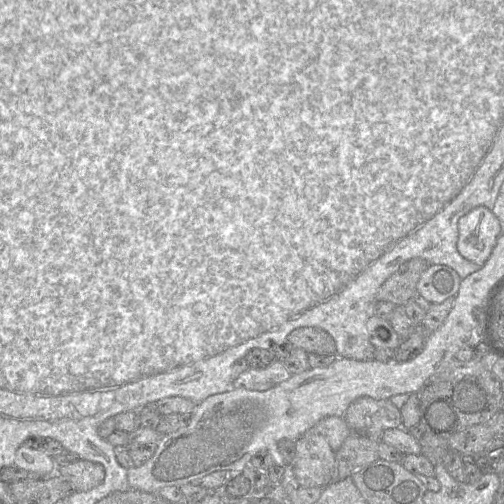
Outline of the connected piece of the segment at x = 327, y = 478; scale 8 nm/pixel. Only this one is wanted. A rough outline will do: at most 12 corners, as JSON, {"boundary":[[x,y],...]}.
{"boundary":[[320,420],[296,440],[293,482],[324,488],[351,430]]}

